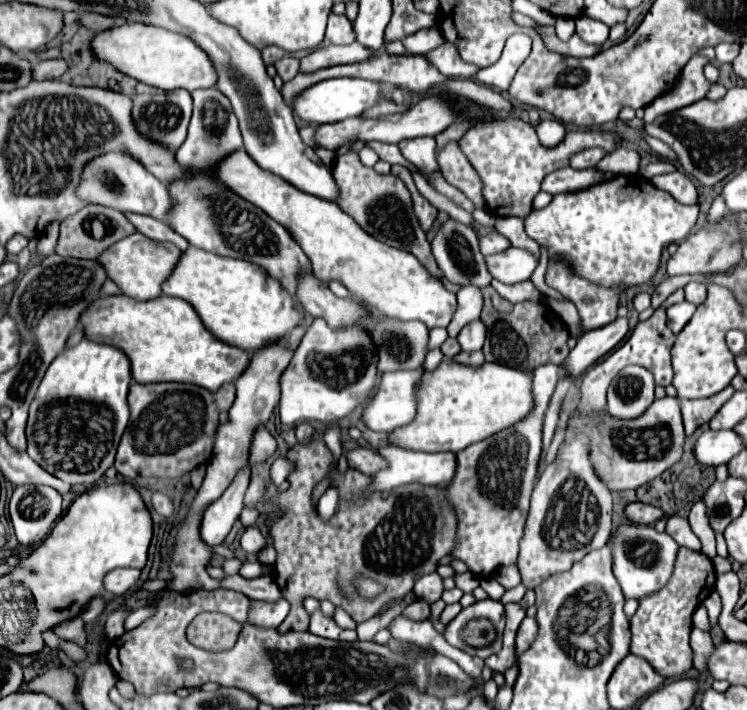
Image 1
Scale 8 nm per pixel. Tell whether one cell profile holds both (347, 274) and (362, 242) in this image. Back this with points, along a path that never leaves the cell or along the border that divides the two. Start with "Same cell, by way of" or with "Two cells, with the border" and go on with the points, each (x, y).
Same cell, by way of (359, 261)

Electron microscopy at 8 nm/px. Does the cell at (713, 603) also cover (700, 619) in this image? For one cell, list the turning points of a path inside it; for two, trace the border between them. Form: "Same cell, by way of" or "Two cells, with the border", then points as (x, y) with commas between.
Two cells, with the border (702, 605), (705, 606), (705, 608), (707, 608), (707, 612), (710, 618), (710, 625), (712, 627)

